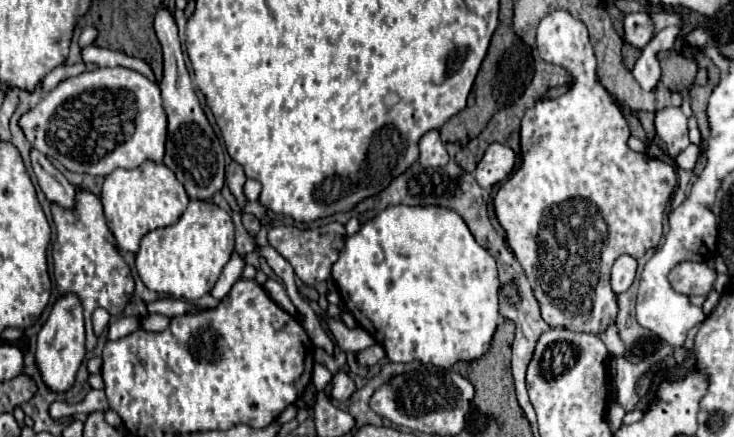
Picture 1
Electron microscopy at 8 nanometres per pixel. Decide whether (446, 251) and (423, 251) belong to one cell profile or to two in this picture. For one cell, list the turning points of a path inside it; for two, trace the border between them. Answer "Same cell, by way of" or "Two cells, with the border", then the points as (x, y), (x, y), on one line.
Same cell, by way of (441, 252)

